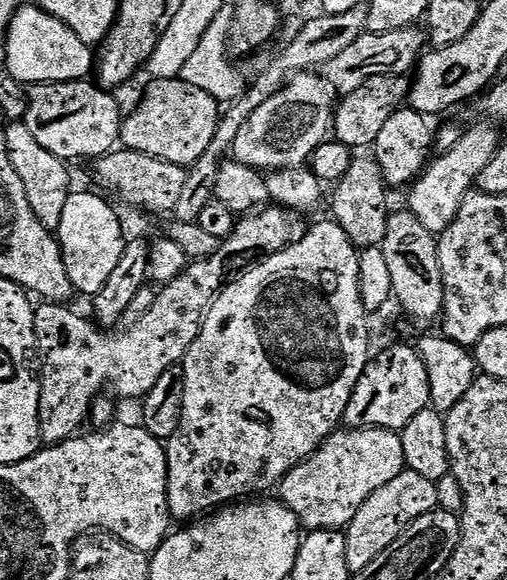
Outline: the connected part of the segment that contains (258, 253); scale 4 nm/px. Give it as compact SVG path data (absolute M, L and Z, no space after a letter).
M266 207L243 216L211 257L191 260L176 280L157 290L158 298L151 303L150 310L127 333L108 337L112 335L99 331L89 320L77 317L65 304L39 304L34 311L36 357L38 353L42 360L39 438L47 446L71 440L81 430L78 428L87 424L90 406L106 384L114 385L122 397L145 398L164 371L181 366L186 358L196 335L200 335L206 312L224 288L226 268L257 263L286 248L295 236L290 220L291 214L281 207Z

